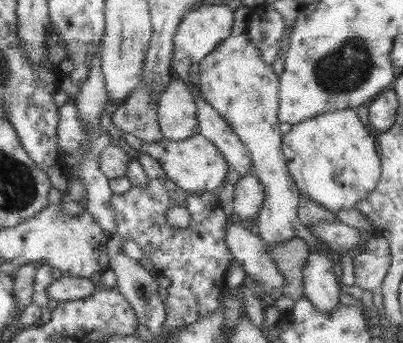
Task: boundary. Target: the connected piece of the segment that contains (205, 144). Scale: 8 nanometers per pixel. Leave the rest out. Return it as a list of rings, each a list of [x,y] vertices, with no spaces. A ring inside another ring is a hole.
[[[203,134],[179,141],[165,137],[155,143],[145,143],[142,149],[159,159],[170,178],[191,193],[219,192],[229,177],[230,165],[226,155]]]

